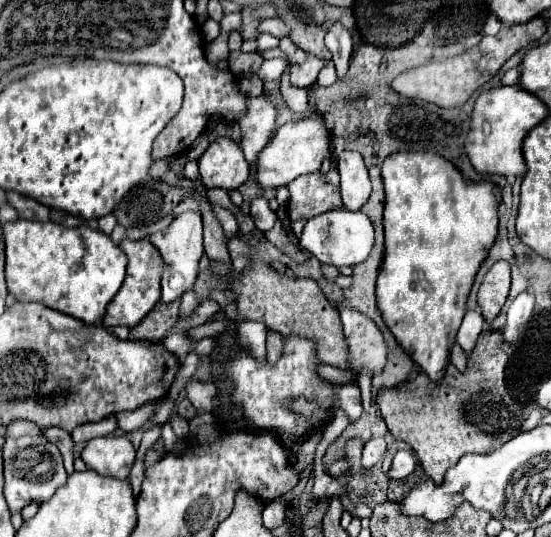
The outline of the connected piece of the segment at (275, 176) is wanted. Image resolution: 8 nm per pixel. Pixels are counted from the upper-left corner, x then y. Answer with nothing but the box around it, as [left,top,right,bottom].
[255,117,329,189]

